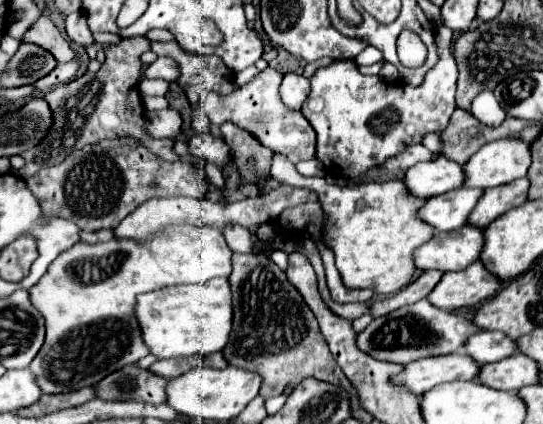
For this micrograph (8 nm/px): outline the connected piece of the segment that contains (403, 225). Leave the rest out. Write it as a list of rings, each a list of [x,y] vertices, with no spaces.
[[[283,155],[273,157],[271,175],[283,185],[309,189],[317,195],[325,213],[323,239],[335,255],[337,271],[347,289],[371,289],[379,295],[391,295],[413,279],[413,251],[431,239],[433,229],[417,217],[425,199],[413,197],[401,181],[363,183],[357,187],[329,185],[321,177],[305,179]]]

